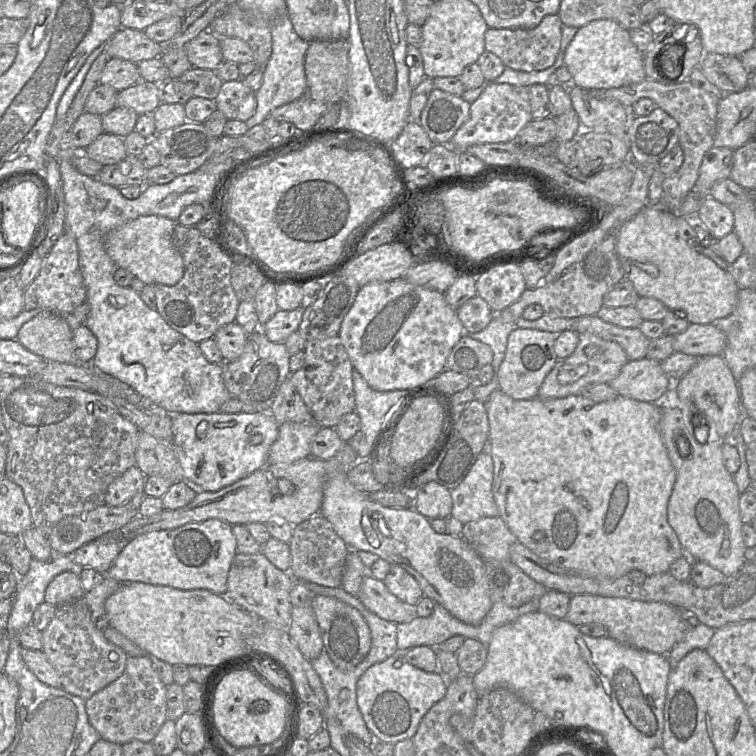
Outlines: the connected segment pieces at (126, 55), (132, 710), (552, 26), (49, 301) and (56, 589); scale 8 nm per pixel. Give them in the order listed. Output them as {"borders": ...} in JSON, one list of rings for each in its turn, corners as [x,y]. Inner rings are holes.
{"borders":[[[[125,27],[114,34],[104,51],[111,58],[121,58],[135,63],[163,54],[160,43],[148,38],[144,31]]],[[[149,655],[128,656],[123,673],[85,700],[89,722],[100,738],[113,743],[122,745],[132,740],[151,742],[167,720],[166,691],[167,686],[153,668]]],[[[558,14],[547,15],[535,28],[497,29],[485,32],[485,50],[497,55],[506,67],[518,71],[541,71],[553,65],[561,45],[562,22]]],[[[65,231],[52,246],[38,275],[25,289],[24,310],[39,308],[62,317],[72,313],[86,301],[87,289],[79,266],[79,250],[75,238]]],[[[65,571],[55,576],[45,590],[44,601],[54,606],[82,598],[84,593],[78,571]]]]}

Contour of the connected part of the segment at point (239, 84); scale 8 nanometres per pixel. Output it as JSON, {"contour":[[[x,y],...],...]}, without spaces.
{"contour":[[[239,79],[224,82],[215,102],[228,120],[243,122],[254,115],[257,107],[255,92]]]}

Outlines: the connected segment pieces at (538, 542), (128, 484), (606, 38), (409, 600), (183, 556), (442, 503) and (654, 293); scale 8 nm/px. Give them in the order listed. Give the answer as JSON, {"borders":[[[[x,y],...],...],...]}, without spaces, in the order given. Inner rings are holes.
{"borders":[[[[501,389],[494,390],[484,403],[489,422],[489,438],[486,450],[493,460],[492,492],[504,520],[517,540],[539,557],[553,564],[575,570],[597,579],[616,579],[632,570],[639,570],[646,576],[667,572],[670,565],[684,555],[680,541],[668,523],[667,506],[675,481],[673,467],[659,431],[661,419],[660,403],[639,401],[618,395],[613,400],[595,402],[581,394],[563,398],[516,400]]],[[[134,465],[117,477],[109,486],[105,495],[105,505],[120,506],[134,495],[144,491],[146,476]]],[[[611,19],[593,20],[579,28],[566,48],[564,66],[572,75],[572,85],[583,89],[617,88],[646,79],[643,54],[637,49],[630,38],[629,30]]],[[[391,564],[383,582],[392,594],[409,605],[416,606],[424,596],[417,580],[400,565]]],[[[208,519],[136,536],[127,542],[103,575],[117,582],[142,582],[180,590],[206,589],[225,595],[228,572],[237,553],[232,525],[219,519]]],[[[435,481],[427,482],[413,494],[413,508],[429,520],[448,518],[452,511],[450,490]]],[[[648,204],[620,228],[616,240],[616,253],[624,278],[632,282],[640,297],[652,297],[664,303],[670,310],[681,310],[690,323],[711,324],[733,312],[739,287],[727,270],[721,269],[701,252],[693,219],[674,215],[670,210]]]]}

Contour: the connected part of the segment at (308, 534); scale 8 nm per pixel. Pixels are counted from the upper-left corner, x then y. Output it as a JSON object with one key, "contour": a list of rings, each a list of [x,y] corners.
{"contour":[[[317,514],[293,525],[289,547],[291,553],[289,574],[295,580],[312,582],[331,588],[341,587],[344,565],[350,548],[326,518]]]}

